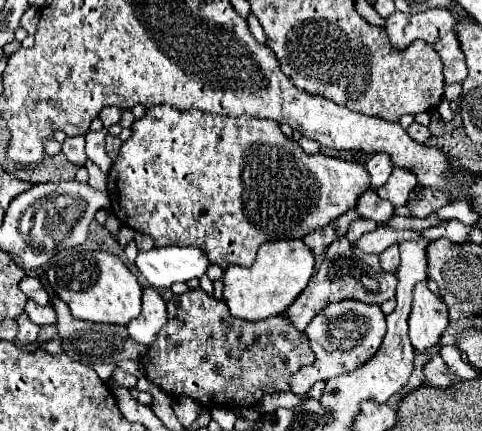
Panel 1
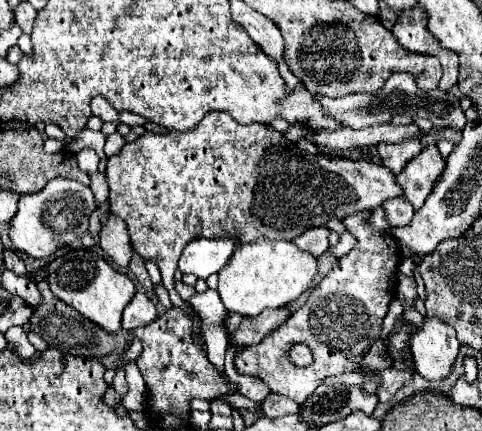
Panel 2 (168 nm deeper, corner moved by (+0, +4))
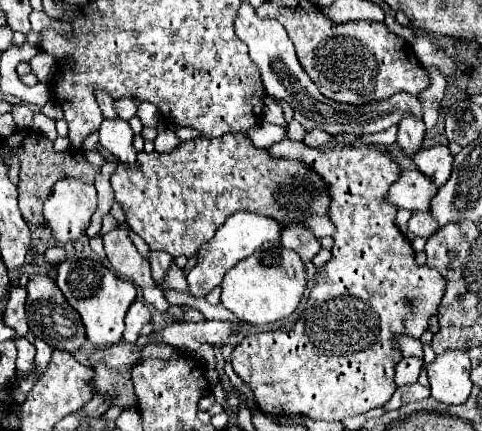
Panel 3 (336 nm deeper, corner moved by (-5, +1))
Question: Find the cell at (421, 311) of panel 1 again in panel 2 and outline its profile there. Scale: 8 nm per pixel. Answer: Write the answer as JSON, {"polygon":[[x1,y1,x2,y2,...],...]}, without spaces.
{"polygon":[[424,316,422,326,412,330,410,350,414,368,428,380,442,380,450,374,460,342,454,328,442,318]]}

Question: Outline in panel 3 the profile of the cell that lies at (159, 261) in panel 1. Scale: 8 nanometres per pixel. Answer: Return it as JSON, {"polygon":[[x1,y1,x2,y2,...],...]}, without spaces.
{"polygon":[[237,211,233,213,227,223,223,223,223,227,215,233,215,237,211,241,207,241,205,245,201,245,197,257,199,263,189,271,187,275,187,285,191,293,199,293,199,297,205,297,209,291,213,291,215,287,221,285,225,273,237,265,241,259,249,257,251,253,255,253,265,241,279,241,281,239,281,231,283,227,267,217,267,215,257,215,253,211]]}

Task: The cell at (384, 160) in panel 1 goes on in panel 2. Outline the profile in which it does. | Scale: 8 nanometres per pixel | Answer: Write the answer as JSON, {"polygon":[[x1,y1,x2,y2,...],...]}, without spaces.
{"polygon":[[404,140,400,143,380,143,376,148,380,154,382,166,386,166,392,174,398,174,408,160,420,154,422,144,420,140]]}

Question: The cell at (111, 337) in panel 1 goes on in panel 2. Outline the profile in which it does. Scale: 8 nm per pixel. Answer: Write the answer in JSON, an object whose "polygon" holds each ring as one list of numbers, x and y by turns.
{"polygon":[[38,282,38,290,42,292,42,304,36,308,36,312,32,314,32,330,42,336,50,348,62,350,62,352,72,352,74,356,84,356,84,358,102,358,108,356,114,350,124,350,124,346,128,346,132,342,132,336,126,332,126,340,124,334,110,334,106,330,102,330,98,324,94,324,92,320,84,318,80,312,76,312,74,308,70,308,68,304,64,304,62,300,58,300,52,290,48,288,48,282]]}

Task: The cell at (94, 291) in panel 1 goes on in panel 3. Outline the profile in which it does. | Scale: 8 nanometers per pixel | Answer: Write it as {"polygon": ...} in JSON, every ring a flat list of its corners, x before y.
{"polygon":[[67,259,59,265,57,285,65,299,77,309,85,325,85,335,95,347,119,343,123,339,123,317,135,301,137,289,131,281,115,277,105,265,91,259]]}

